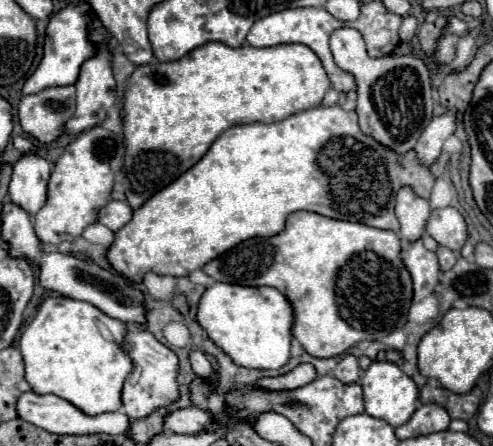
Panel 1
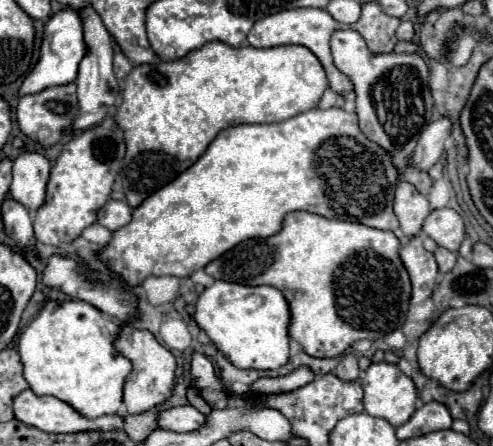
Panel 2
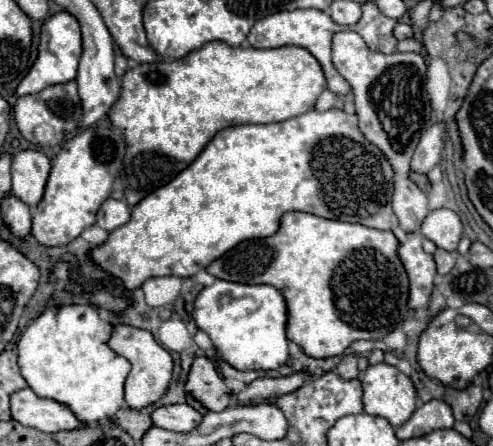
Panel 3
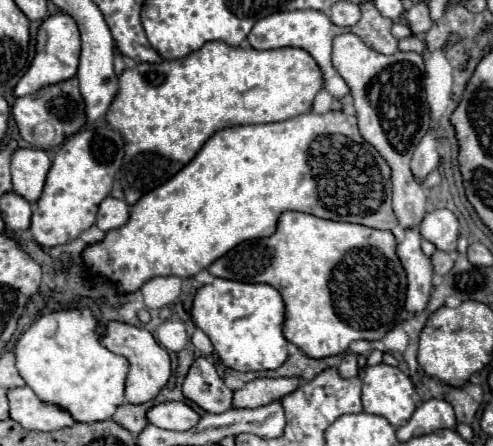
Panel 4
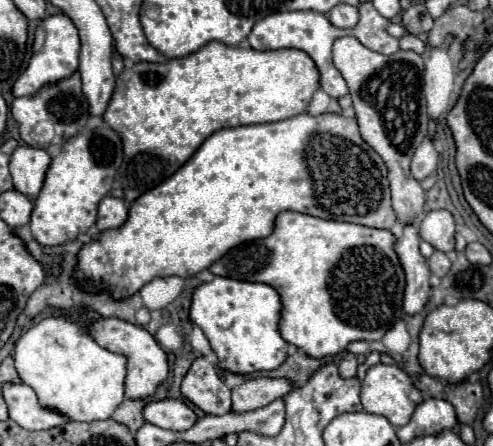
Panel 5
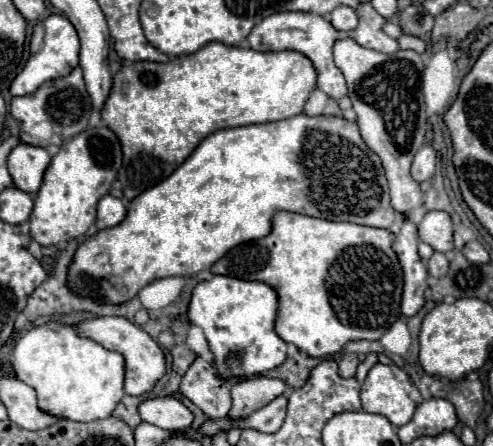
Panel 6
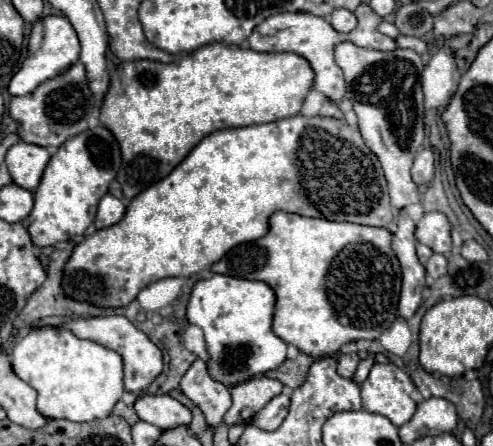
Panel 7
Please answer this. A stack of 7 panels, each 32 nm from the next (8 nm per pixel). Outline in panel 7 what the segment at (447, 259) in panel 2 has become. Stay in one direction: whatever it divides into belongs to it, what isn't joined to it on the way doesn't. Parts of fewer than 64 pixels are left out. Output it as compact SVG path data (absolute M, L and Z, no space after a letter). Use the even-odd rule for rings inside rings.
M432 254L426 264L426 272L430 278L440 278L446 274L446 266L448 266L448 260L444 254Z

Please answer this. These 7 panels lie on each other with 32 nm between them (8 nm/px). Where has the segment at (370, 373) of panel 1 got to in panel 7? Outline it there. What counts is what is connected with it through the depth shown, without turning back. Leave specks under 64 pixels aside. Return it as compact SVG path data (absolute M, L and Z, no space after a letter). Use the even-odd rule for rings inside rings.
M374 364L362 384L362 406L366 412L382 414L402 426L416 410L416 402L410 398L412 390L414 384L404 370L394 364Z

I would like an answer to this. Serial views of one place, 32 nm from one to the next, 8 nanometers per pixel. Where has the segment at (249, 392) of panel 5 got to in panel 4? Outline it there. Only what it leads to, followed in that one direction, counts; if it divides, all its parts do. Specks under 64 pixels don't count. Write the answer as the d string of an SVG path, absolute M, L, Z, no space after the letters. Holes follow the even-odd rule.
M256 378L234 392L236 408L258 408L280 400L300 386L300 378Z

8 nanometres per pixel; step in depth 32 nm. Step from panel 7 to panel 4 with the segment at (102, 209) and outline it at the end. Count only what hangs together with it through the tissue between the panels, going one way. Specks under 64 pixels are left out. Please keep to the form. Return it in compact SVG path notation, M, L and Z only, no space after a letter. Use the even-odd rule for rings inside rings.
M108 196L100 204L96 226L100 230L108 232L108 230L114 230L114 228L126 224L128 218L130 218L130 206L124 200L116 200L116 198Z

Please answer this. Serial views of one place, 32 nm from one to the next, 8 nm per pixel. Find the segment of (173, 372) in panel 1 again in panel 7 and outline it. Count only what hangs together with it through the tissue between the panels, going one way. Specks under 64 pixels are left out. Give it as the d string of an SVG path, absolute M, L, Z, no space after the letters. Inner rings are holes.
M102 316L94 318L80 318L62 324L62 328L72 330L78 338L86 338L92 342L102 344L108 350L118 352L124 358L124 388L132 394L142 394L156 376L160 376L164 368L162 350L142 332L138 330L126 316Z

